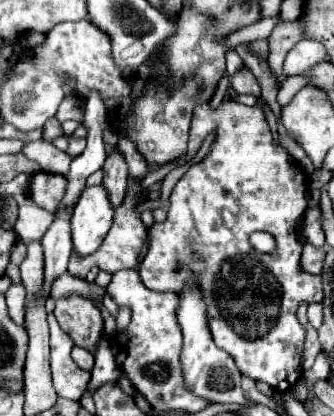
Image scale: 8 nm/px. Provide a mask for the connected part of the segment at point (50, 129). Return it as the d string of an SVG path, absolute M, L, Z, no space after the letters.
M56 117L48 119L48 123L44 123L44 131L42 131L42 139L50 143L53 142L56 137L62 137L64 131L62 131L62 125Z

